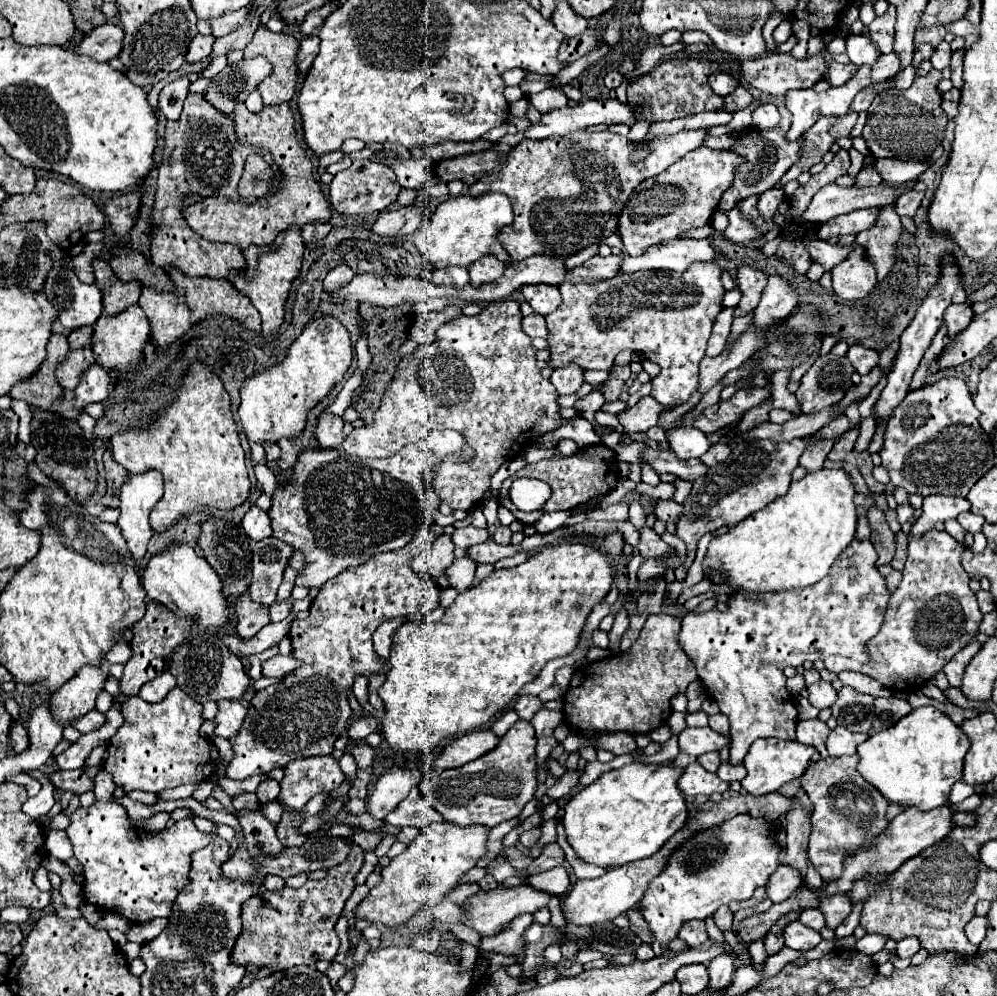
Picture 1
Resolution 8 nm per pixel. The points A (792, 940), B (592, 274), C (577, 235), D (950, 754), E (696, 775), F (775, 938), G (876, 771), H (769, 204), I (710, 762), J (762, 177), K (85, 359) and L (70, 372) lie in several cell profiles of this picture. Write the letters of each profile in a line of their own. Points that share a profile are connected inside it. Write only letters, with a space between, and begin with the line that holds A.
A
B
C
D G
E
F
H
I
J
K L

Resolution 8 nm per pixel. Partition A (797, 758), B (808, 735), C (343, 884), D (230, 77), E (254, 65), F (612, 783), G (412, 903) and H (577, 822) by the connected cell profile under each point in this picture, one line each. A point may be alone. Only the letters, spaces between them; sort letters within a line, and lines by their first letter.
A
B
C
D E
F H
G

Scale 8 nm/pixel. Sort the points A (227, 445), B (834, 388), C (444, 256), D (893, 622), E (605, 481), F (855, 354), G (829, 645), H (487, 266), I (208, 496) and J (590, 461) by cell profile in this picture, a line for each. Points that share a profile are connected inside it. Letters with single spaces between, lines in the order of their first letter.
A I
B
C
D
E J
F
G
H

